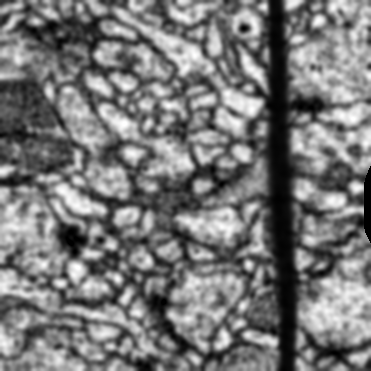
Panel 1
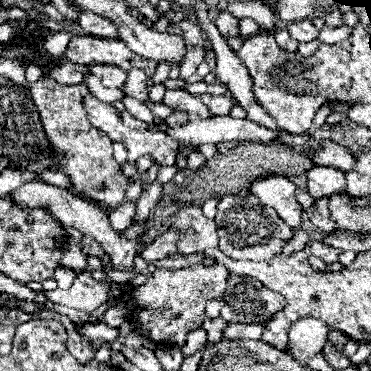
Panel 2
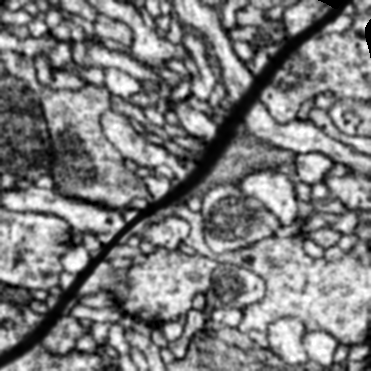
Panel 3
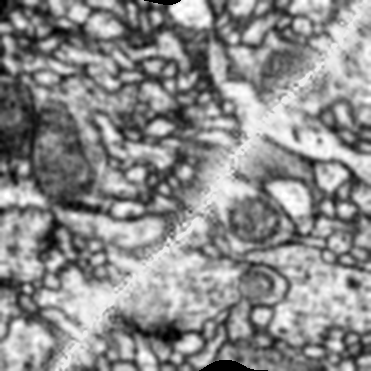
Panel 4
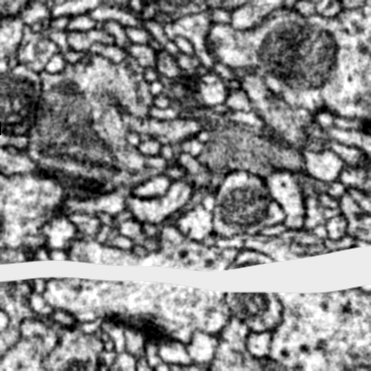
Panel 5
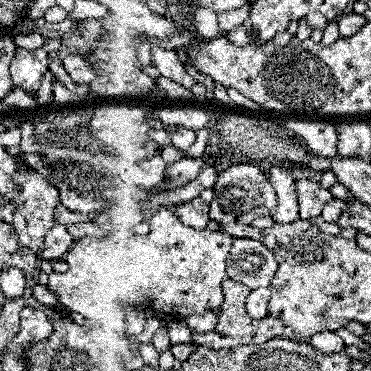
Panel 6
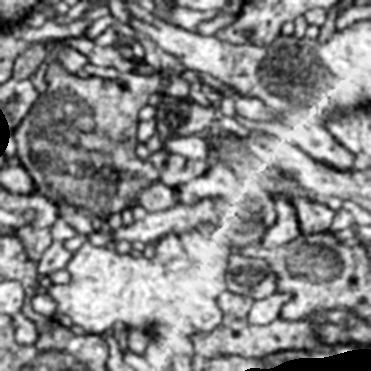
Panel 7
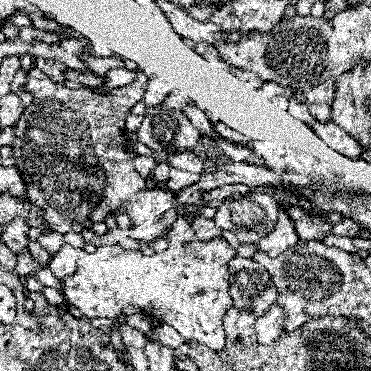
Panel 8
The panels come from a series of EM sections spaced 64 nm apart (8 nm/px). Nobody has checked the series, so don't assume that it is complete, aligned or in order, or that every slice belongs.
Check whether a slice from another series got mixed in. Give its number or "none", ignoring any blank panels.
none

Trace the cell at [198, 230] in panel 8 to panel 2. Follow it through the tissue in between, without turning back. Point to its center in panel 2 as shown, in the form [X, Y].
[161, 248]

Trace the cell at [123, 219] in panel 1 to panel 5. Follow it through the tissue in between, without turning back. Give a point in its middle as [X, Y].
[157, 187]

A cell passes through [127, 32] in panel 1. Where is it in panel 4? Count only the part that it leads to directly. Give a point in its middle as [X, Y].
[102, 26]

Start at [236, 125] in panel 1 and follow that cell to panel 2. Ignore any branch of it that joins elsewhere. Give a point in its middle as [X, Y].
[176, 99]

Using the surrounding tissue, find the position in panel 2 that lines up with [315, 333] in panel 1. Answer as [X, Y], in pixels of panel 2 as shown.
[344, 325]

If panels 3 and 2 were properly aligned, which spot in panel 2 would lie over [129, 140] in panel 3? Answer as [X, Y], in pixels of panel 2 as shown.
[119, 125]

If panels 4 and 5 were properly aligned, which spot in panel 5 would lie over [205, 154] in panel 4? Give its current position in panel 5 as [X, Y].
[218, 131]

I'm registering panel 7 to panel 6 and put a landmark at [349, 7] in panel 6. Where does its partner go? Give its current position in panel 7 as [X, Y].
[344, 4]

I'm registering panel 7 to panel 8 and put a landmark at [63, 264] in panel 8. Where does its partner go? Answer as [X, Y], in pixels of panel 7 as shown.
[84, 261]

